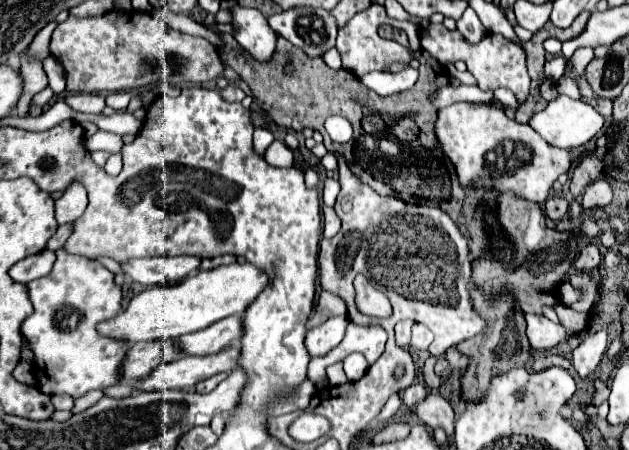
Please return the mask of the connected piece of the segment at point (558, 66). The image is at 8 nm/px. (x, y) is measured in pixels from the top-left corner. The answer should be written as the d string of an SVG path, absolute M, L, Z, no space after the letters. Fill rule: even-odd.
M552 57L546 61L546 67L544 67L544 77L548 77L552 83L558 81L564 73L564 67L566 67L566 59L564 57Z

